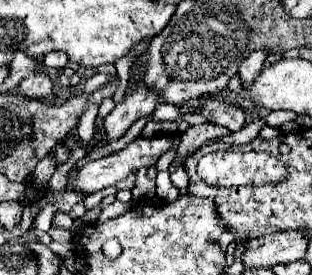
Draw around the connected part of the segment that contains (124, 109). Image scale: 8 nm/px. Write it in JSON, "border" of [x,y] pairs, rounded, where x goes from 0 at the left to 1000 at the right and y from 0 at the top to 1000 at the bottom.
{"border":[[[452,309],[433,338],[413,338],[394,375],[381,375],[330,440],[337,462],[337,520],[362,520],[401,491],[401,476],[452,425],[490,411],[503,382],[503,338]]]}

